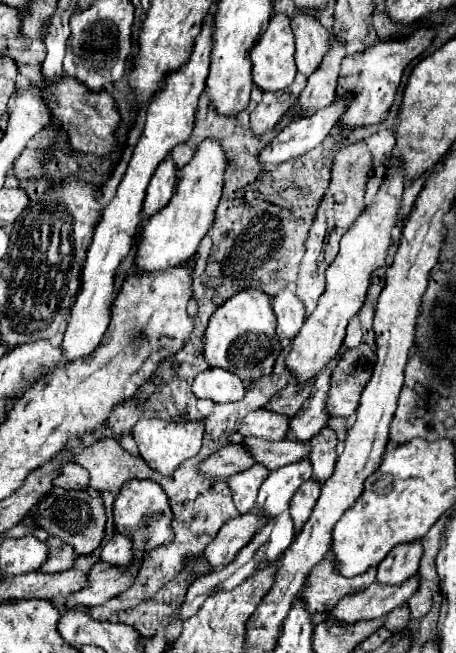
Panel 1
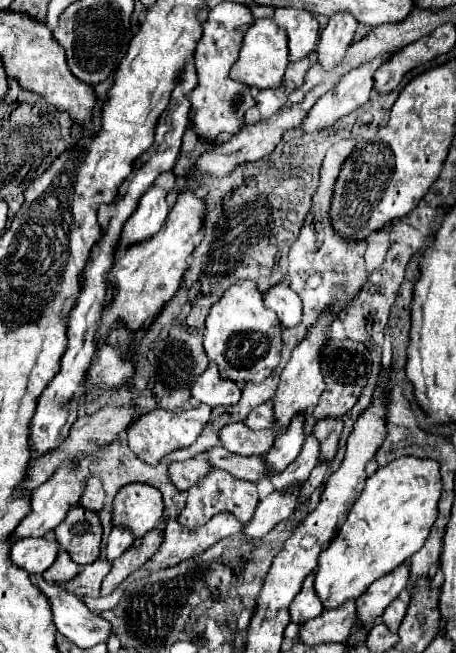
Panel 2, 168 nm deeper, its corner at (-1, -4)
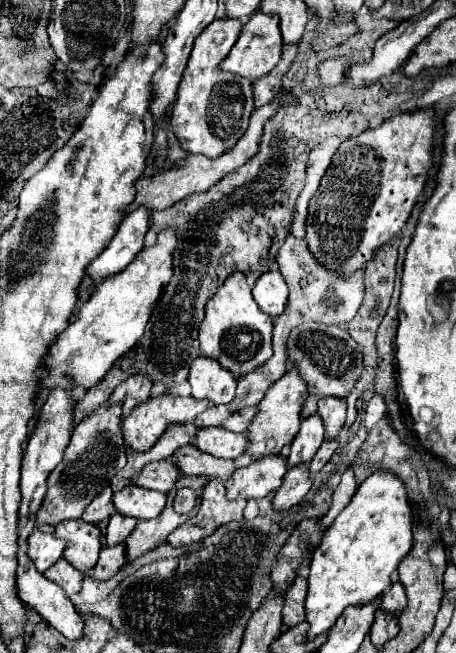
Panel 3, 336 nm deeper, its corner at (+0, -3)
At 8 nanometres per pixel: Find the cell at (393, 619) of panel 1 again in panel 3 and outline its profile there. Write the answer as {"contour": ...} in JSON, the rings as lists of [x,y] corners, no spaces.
{"contour":[[[394,579],[392,583],[394,585],[382,595],[382,607],[380,609],[384,609],[386,613],[392,613],[392,615],[398,617],[406,607],[406,595],[404,595],[404,587],[398,579]]]}

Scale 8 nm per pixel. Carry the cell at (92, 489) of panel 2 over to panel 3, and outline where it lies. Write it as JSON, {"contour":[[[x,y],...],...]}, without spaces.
{"contour":[[[106,487],[100,495],[96,495],[90,501],[90,505],[82,513],[82,519],[88,521],[88,523],[100,523],[102,519],[108,519],[112,513],[114,513],[114,507],[112,507],[112,489]]]}

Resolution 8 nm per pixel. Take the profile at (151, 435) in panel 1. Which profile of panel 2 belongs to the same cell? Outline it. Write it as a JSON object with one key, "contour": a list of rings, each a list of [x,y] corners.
{"contour":[[[205,404],[191,410],[183,410],[183,412],[169,412],[169,410],[159,410],[159,408],[151,410],[129,424],[127,444],[137,454],[137,458],[141,458],[147,464],[157,464],[165,454],[183,446],[191,446],[201,434],[203,426],[207,424],[209,414],[211,414],[211,408]]]}

